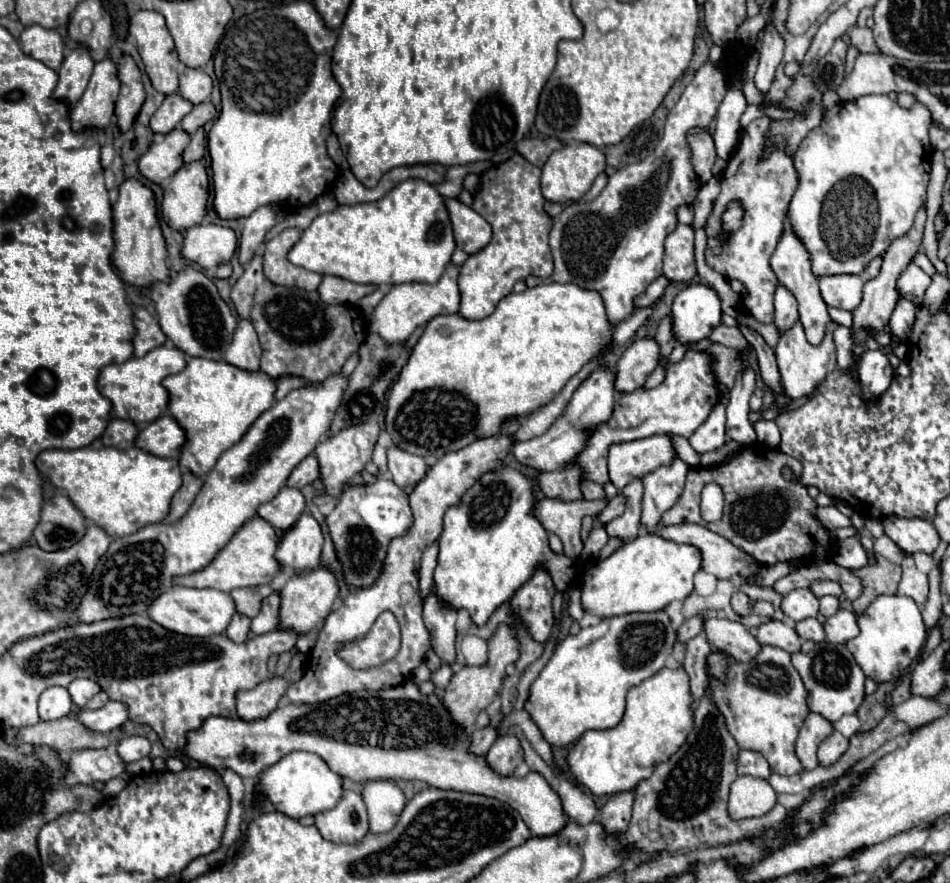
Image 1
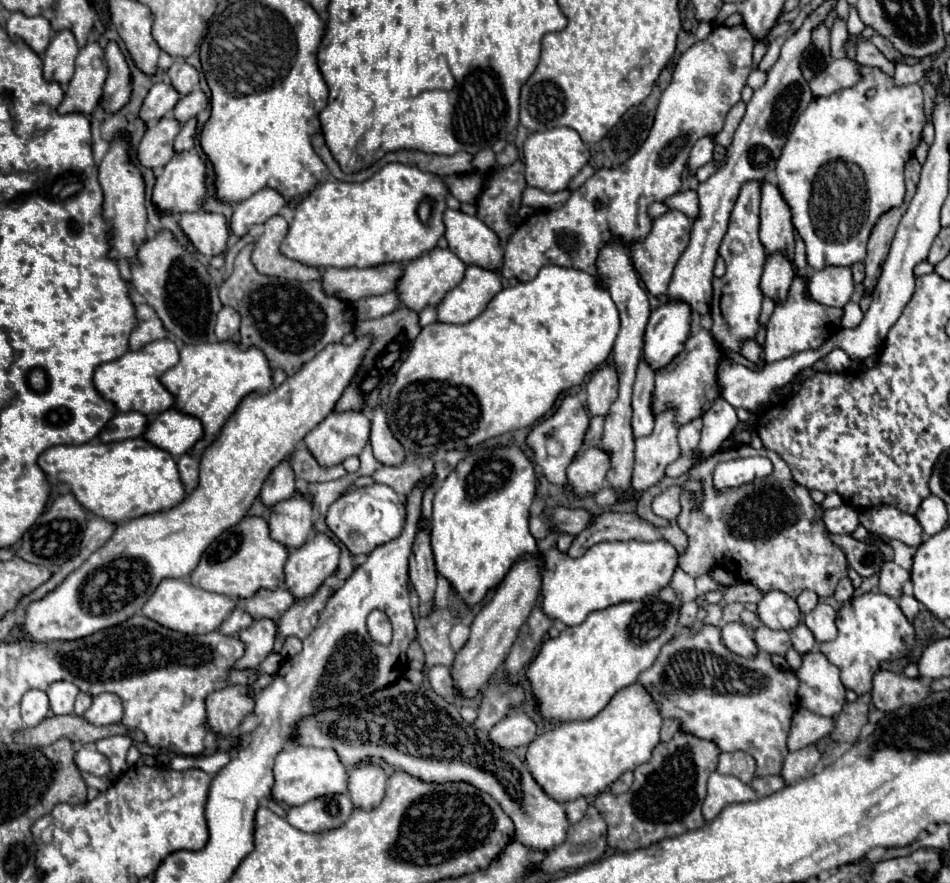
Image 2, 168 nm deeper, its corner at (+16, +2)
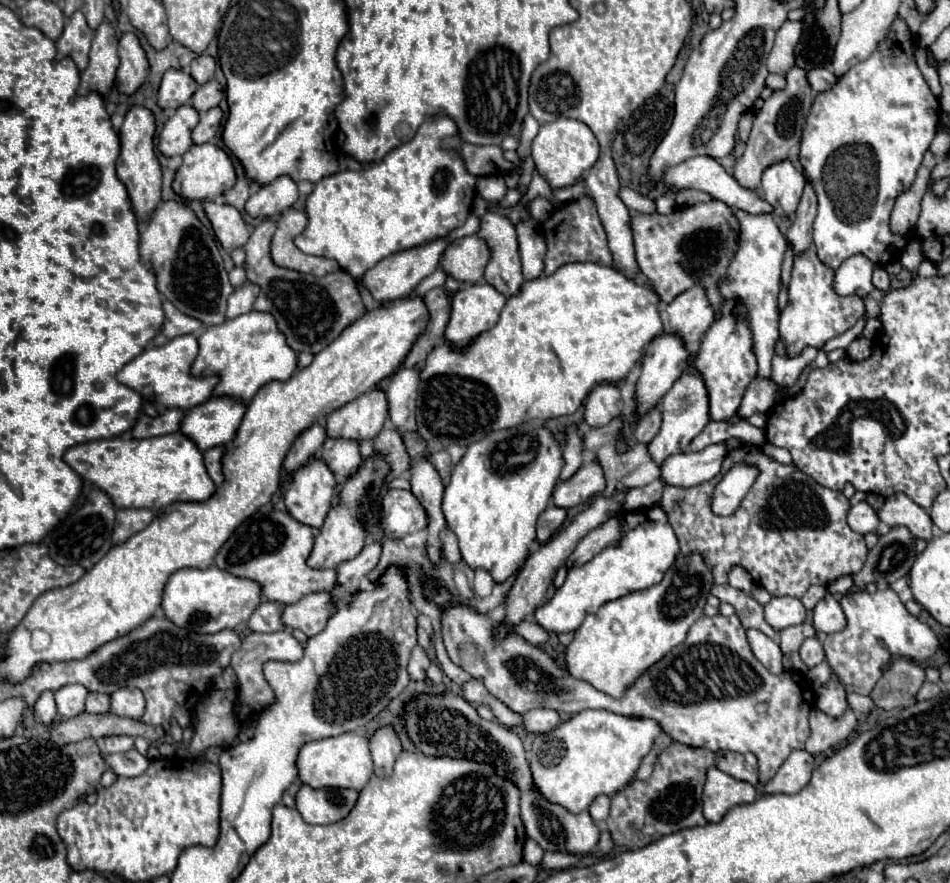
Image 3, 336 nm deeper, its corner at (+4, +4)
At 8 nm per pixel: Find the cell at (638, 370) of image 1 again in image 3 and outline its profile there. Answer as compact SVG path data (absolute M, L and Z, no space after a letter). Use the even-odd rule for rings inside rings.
M600 384L594 386L586 398L584 406L584 420L592 428L606 426L612 418L622 412L622 398L620 390L614 384Z

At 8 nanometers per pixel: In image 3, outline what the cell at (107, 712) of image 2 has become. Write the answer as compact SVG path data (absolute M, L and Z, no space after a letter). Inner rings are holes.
M120 688L112 694L110 700L110 712L128 716L128 718L142 718L146 710L146 700L144 694L138 688Z

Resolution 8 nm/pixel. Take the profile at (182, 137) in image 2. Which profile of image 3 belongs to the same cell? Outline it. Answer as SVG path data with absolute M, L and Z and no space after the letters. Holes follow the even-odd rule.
M216 106L212 110L208 110L206 114L200 116L200 122L198 126L192 130L192 140L196 144L204 144L204 142L212 142L220 130L220 124L222 124L222 108Z

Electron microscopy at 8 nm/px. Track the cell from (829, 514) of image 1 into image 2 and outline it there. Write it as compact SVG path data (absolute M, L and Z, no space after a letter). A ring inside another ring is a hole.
M842 504L840 508L824 510L822 522L834 534L852 534L858 526L858 512L848 504Z

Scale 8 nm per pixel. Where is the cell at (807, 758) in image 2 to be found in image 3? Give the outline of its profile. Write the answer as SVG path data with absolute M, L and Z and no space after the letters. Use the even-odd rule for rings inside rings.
M794 750L778 768L776 776L764 786L764 790L768 794L794 794L796 790L802 790L812 774L812 764L812 754L808 754L806 750Z

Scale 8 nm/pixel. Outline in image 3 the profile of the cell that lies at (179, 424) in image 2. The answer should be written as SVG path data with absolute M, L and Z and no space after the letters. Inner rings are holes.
M216 396L186 412L180 432L188 434L200 450L228 444L246 414L246 404L238 398Z

